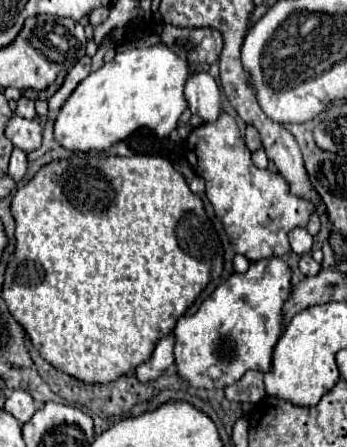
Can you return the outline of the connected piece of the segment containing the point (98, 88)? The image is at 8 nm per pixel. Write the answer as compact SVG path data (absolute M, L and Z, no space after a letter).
M156 44L148 48L132 48L126 52L116 54L116 58L108 64L104 64L100 70L90 72L70 94L70 98L60 108L60 114L54 120L54 138L62 144L66 150L74 152L102 152L114 146L116 142L128 138L134 130L148 126L158 136L168 136L176 124L180 114L186 108L184 98L184 82L190 74L190 64L172 54L168 46Z

